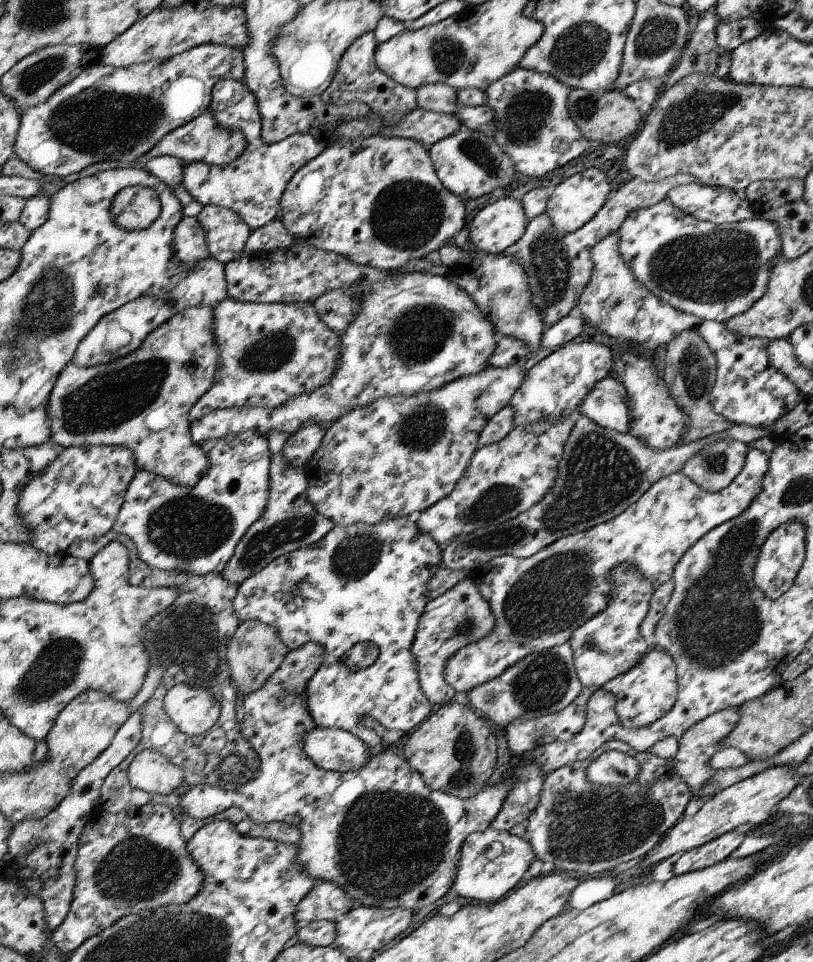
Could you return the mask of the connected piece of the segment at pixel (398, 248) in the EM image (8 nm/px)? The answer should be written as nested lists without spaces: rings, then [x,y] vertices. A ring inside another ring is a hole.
[[[374,133],[367,137],[354,137],[353,139],[330,144],[315,159],[306,163],[288,184],[276,219],[282,220],[285,229],[288,229],[291,233],[293,232],[295,242],[298,245],[314,245],[316,248],[338,253],[348,257],[357,265],[368,265],[383,271],[396,271],[409,263],[409,260],[425,257],[429,252],[439,250],[444,242],[449,242],[450,239],[456,236],[457,232],[462,231],[466,226],[466,206],[458,198],[458,195],[451,193],[438,178],[428,147],[417,140],[397,136],[387,137],[380,133]]]

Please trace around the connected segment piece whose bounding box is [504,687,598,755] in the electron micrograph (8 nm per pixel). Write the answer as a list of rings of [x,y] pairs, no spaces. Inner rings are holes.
[[[584,687],[580,696],[574,702],[570,703],[564,710],[557,713],[541,716],[535,719],[525,720],[517,719],[513,721],[504,732],[504,738],[509,750],[512,754],[520,755],[522,753],[529,753],[536,747],[550,744],[553,742],[566,742],[580,734],[585,728],[585,721],[588,718],[588,704],[590,696],[597,691],[597,687]]]

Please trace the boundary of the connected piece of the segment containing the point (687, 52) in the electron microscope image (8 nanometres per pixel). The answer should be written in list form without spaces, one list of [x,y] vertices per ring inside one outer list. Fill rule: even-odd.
[[[708,9],[699,14],[699,20],[689,44],[682,53],[676,67],[670,72],[665,89],[674,87],[682,79],[695,73],[728,77],[731,67],[730,50],[723,49],[717,40],[718,16]]]

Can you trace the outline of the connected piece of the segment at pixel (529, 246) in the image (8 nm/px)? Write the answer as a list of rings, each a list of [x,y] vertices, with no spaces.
[[[684,174],[659,181],[646,182],[638,178],[632,179],[620,190],[612,192],[608,202],[593,216],[593,219],[574,232],[562,233],[553,225],[553,220],[548,213],[531,218],[522,238],[512,243],[504,253],[514,255],[529,276],[533,303],[545,318],[543,332],[577,310],[581,296],[593,278],[595,264],[591,252],[594,252],[594,248],[601,240],[612,233],[618,233],[632,211],[652,207],[662,199],[666,199],[673,188],[696,182],[699,181],[693,176]]]

